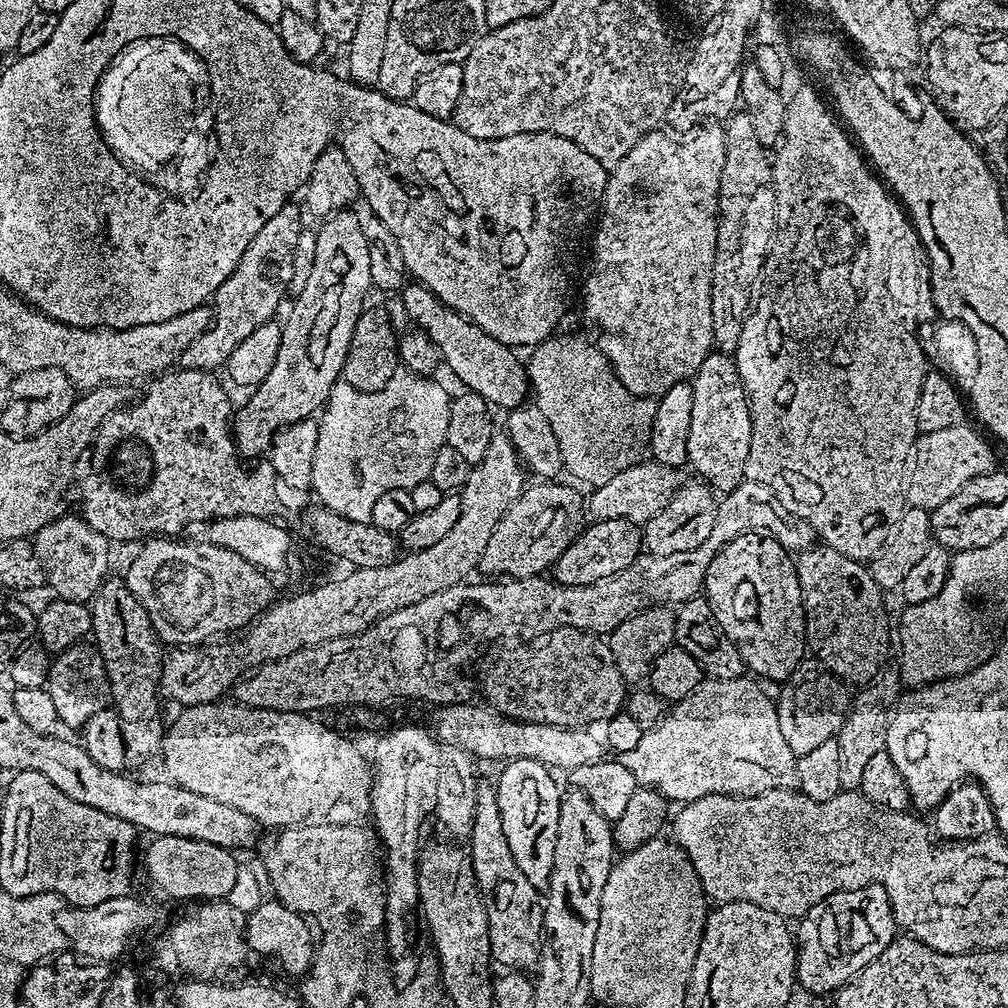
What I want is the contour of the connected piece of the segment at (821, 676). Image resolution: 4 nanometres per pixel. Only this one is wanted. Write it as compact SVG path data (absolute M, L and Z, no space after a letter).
M819 671L813 676L802 677L793 688L788 688L781 694L780 700L778 696L775 701L778 726L782 726L782 738L786 738L786 746L790 746L790 750L797 758L810 754L810 750L817 749L827 740L836 740L850 715L850 700L848 704L847 692L849 689L827 671Z

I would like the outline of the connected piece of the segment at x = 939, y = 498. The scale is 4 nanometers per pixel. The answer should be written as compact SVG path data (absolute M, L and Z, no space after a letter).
M961 422L951 427L950 430L938 430L917 435L916 447L912 455L907 457L906 471L902 477L902 496L913 508L927 508L929 510L950 502L964 486L974 478L987 476L997 467L996 456L992 453L993 445L987 439L983 440L972 428L967 428L967 423Z

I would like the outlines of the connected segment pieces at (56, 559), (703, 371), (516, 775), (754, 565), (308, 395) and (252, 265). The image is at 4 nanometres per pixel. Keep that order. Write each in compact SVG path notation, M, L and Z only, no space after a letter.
M63 515L41 528L34 540L43 571L48 571L48 580L57 597L62 600L91 601L104 581L109 579L108 548L110 541L98 534L79 515Z
M719 350L709 352L699 372L691 381L691 385L694 394L694 410L690 413L690 442L686 442L688 464L701 476L697 477L707 487L720 494L733 492L745 483L746 457L750 455L752 445L752 415L744 384L740 381L740 375L736 373L735 359Z
M509 760L503 765L500 777L494 780L498 810L502 814L502 830L510 842L510 854L518 862L518 870L530 878L537 890L548 887L548 877L554 870L558 814L562 791L556 785L547 764L536 760Z
M756 534L739 536L708 561L708 573L702 592L714 610L718 626L722 626L726 638L736 643L744 667L753 677L761 681L784 680L799 666L804 648L806 652L804 599L793 557L779 542Z
M345 210L327 217L321 224L324 225L316 232L314 266L310 266L310 278L306 278L306 286L295 293L292 313L289 314L288 321L283 321L282 324L282 342L278 346L276 365L272 367L270 374L266 374L263 382L256 385L249 395L253 396L249 398L248 405L241 412L239 409L234 420L234 430L239 439L258 452L267 453L272 448L277 435L275 432L279 428L288 430L300 420L315 417L323 409L332 387L341 379L354 326L366 311L364 299L367 298L368 291L373 291L374 288L370 276L370 246L362 221L352 210Z
M285 204L282 210L278 210L278 214L274 214L274 218L266 222L266 226L262 226L254 242L250 242L246 254L242 254L230 278L222 282L220 291L214 297L214 303L220 313L217 316L215 313L208 331L202 338L204 349L201 350L200 356L206 363L223 365L241 342L250 338L254 330L269 323L275 317L272 315L279 310L280 303L288 292L288 282L292 279L292 263L302 231L300 212L294 204Z

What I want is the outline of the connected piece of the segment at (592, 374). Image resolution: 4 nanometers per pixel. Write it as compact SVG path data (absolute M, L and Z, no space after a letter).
M553 334L548 339L543 340L541 344L535 345L531 349L532 357L526 360L526 371L528 373L528 382L530 385L531 395L534 397L535 407L540 409L541 414L550 422L550 430L554 430L554 438L558 438L558 450L564 459L564 467L567 475L572 475L574 479L581 480L584 484L592 484L591 486L599 486L610 482L612 478L617 476L620 472L625 472L628 468L633 467L641 459L640 451L645 451L646 441L650 436L650 416L637 397L630 394L630 390L626 390L626 386L622 386L622 382L612 370L608 359L600 353L600 349L596 347L595 343L586 344L579 340L576 336L560 336L561 334Z

